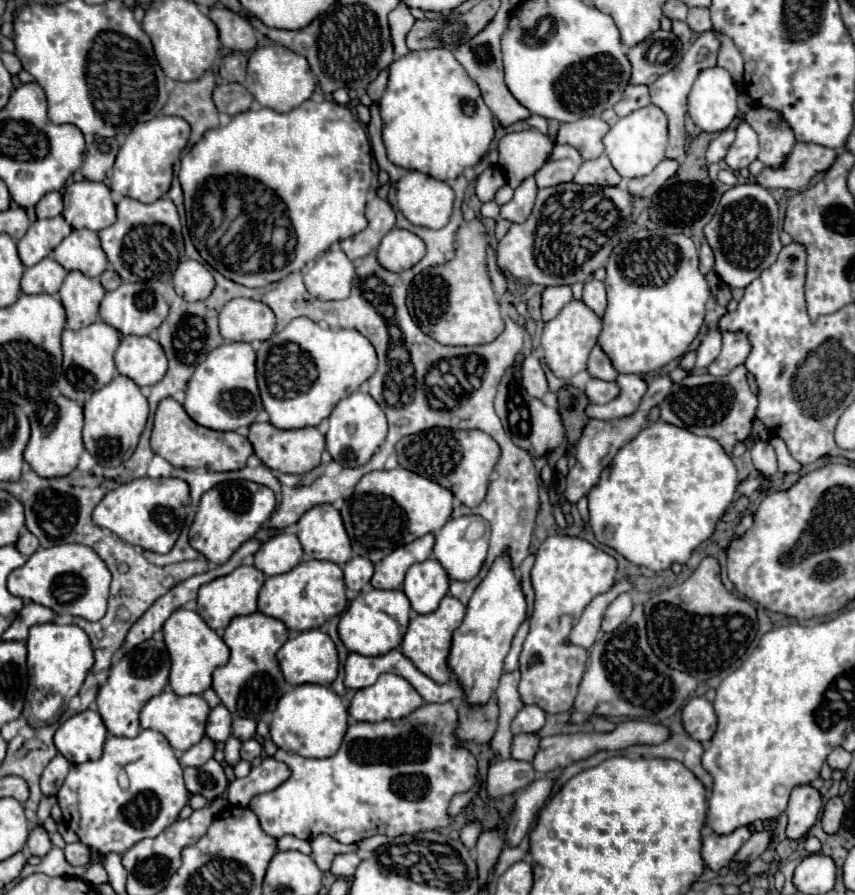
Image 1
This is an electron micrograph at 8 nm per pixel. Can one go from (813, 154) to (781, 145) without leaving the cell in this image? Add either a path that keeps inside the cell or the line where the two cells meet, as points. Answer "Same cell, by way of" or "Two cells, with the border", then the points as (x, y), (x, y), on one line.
Two cells, with the border (765, 167), (773, 169), (781, 168), (782, 164), (786, 162), (788, 156), (792, 153), (792, 150), (795, 148), (797, 142)

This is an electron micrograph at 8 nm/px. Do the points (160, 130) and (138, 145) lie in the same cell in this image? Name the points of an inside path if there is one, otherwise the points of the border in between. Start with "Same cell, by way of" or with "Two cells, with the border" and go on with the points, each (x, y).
Same cell, by way of (150, 142)

